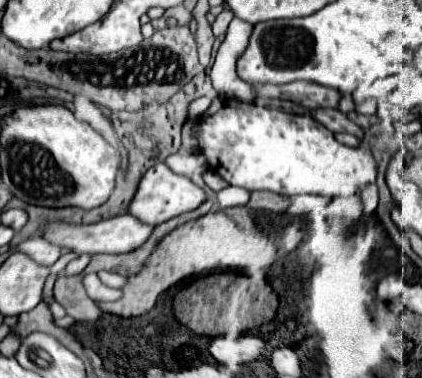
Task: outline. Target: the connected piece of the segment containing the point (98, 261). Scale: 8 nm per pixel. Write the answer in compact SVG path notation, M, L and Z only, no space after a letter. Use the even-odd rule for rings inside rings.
M134 249L134 253L118 253L118 255L110 255L110 253L90 255L90 263L88 263L88 267L82 275L92 273L92 271L100 271L100 269L120 273L120 275L128 275L128 273L134 273L134 271L138 273L140 265L146 257L148 255L142 253L140 249Z

